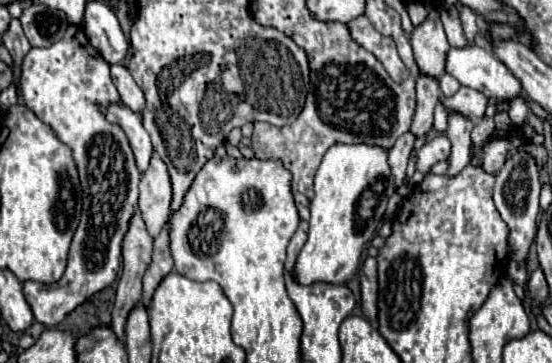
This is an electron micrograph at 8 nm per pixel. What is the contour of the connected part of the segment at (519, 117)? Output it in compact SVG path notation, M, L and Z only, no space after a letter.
M519 98L511 100L511 106L509 106L509 118L511 118L513 124L517 124L517 126L523 124L525 118L527 118L527 112L529 112L529 108L527 108L527 104L525 104L523 100L519 100Z

